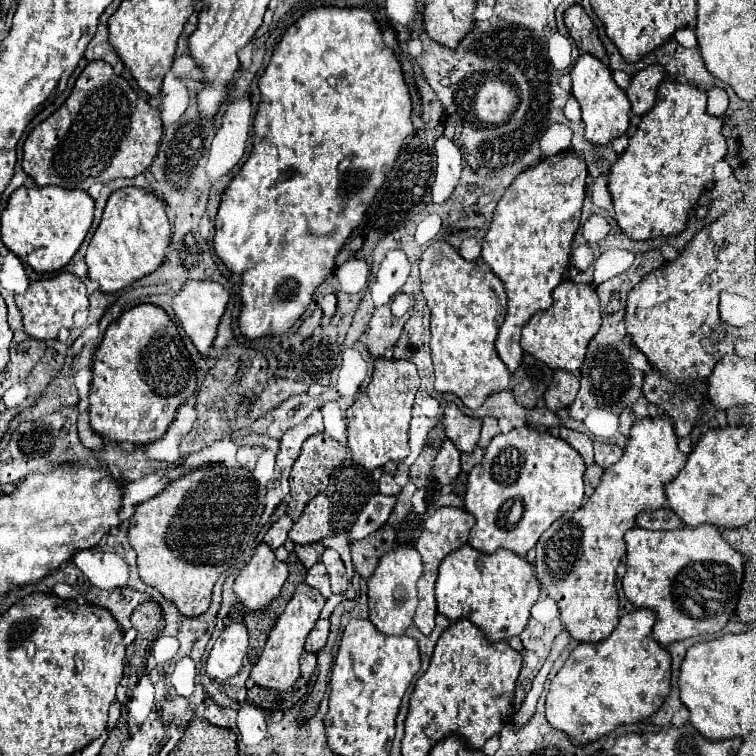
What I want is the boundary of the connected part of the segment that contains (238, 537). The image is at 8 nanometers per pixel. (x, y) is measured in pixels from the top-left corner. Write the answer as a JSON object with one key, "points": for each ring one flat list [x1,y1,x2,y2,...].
{"points":[[209,466,169,482,161,494,139,504,129,520,129,542,137,554,139,578,159,590,165,600,173,602,183,616,201,616,211,604,211,590,217,578,243,556,251,536,255,538,263,504,265,488,261,488,245,468]]}

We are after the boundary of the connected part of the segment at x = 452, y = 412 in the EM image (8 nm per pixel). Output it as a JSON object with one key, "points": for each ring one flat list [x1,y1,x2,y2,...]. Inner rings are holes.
{"points":[[449,404,445,408,445,416,443,416,443,424,445,424,445,434,447,438,461,450,461,452,473,452,479,440,479,432,481,432,481,420,469,418,465,416,455,404]]}

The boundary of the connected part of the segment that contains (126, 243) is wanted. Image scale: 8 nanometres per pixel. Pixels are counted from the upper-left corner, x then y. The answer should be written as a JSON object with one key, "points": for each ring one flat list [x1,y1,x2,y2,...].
{"points":[[133,186,121,188,109,196,101,224,89,240,85,256,89,266,87,276,99,284,101,292,117,292,123,286,157,270,163,264,169,240,171,224,165,212,165,204,153,192]]}

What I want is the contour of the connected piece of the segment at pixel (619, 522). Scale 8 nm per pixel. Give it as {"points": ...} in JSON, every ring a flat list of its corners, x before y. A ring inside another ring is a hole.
{"points":[[645,416,645,418,637,420,631,426,631,434,629,434,623,458,603,472,599,486,587,498,585,506,581,506,579,510,575,510,571,514,557,518,551,524,551,528,539,538,539,542,535,546,535,552,537,552,535,570,537,570,539,582,545,588,545,592,551,598,557,600,561,620,575,640,599,642,615,630,617,620,619,620,619,616,617,616,619,606,617,606,617,590,615,590,615,570,617,570,621,558,625,556,625,548,627,548,623,534,629,528,635,526,637,512,651,510,651,508,653,510,663,508,663,504,665,504,663,486,669,480,673,480,687,462,687,454,683,454,679,450,677,442,679,442,679,438,675,436,675,428,667,420,667,416,655,416,655,418]]}

